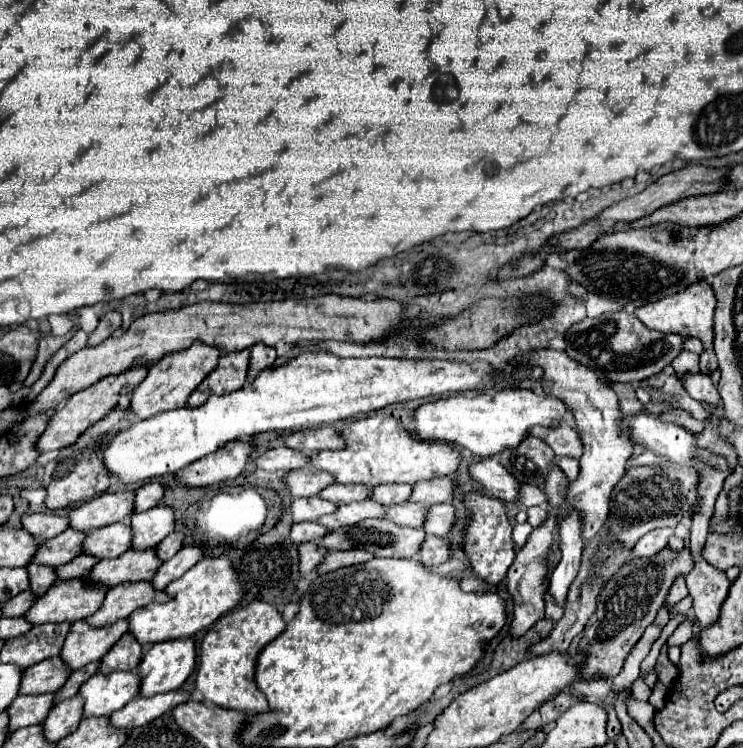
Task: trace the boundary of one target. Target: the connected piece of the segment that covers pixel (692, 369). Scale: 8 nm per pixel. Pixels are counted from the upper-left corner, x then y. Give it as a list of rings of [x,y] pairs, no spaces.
[[[684,350],[673,360],[671,366],[678,377],[685,373],[697,373],[699,372],[699,355]]]

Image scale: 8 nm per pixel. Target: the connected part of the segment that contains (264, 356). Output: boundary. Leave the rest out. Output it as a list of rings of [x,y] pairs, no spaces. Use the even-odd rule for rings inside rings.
[[[261,343],[253,345],[247,379],[253,381],[253,379],[257,377],[257,373],[263,371],[263,369],[267,369],[267,367],[271,367],[271,365],[275,363],[275,359],[277,359],[277,353],[275,353],[273,347],[269,347],[269,345],[261,345]]]

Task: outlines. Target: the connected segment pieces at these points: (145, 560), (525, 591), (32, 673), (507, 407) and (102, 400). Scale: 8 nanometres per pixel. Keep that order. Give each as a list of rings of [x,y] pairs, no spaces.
[[[155,549],[149,551],[125,551],[115,559],[101,559],[89,573],[91,583],[103,583],[105,587],[121,583],[149,581],[161,561],[155,557]]]
[[[549,513],[547,521],[541,527],[533,529],[533,533],[529,535],[525,547],[517,553],[513,565],[509,567],[507,593],[511,595],[511,601],[515,605],[513,621],[511,621],[511,627],[509,627],[509,635],[513,639],[519,639],[521,635],[525,635],[527,629],[533,627],[545,613],[543,611],[543,593],[545,593],[545,589],[549,585],[549,555],[553,553],[555,563],[561,557],[561,553],[559,553],[559,533],[557,533],[557,527],[555,527],[555,517],[557,517],[557,513]]]
[[[49,657],[23,671],[19,693],[21,695],[55,693],[65,683],[67,677],[69,677],[69,671],[65,669],[63,661],[59,657]]]
[[[503,389],[487,391],[479,395],[455,395],[423,403],[413,411],[415,433],[427,441],[447,441],[469,449],[477,457],[491,457],[501,453],[505,447],[517,447],[533,425],[553,427],[565,415],[565,405],[559,399],[539,395],[535,391]]]
[[[133,367],[133,369],[127,369],[121,375],[109,375],[109,377],[101,379],[101,381],[97,381],[95,385],[91,385],[87,389],[81,389],[75,395],[71,395],[67,399],[67,403],[63,407],[57,407],[57,411],[49,419],[49,425],[47,425],[45,433],[37,441],[37,451],[45,453],[45,451],[55,451],[55,449],[63,449],[63,447],[73,445],[77,441],[77,437],[89,425],[93,425],[95,421],[103,419],[107,415],[107,411],[113,409],[123,395],[131,393],[145,379],[145,375],[147,375],[147,367]]]

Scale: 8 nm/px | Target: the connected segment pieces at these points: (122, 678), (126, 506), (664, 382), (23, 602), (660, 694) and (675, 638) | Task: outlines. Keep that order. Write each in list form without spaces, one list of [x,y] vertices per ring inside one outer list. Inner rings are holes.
[[[115,671],[109,675],[93,675],[79,687],[79,697],[85,699],[85,717],[103,717],[137,697],[139,677],[133,671]]]
[[[103,493],[75,509],[69,511],[69,527],[89,533],[91,529],[99,529],[117,521],[127,521],[133,513],[133,495],[135,493]],[[95,525],[95,527],[83,527]]]
[[[659,373],[657,377],[649,377],[641,381],[641,385],[637,387],[637,397],[645,405],[645,409],[653,415],[659,415],[675,407],[689,411],[699,421],[703,421],[707,415],[701,403],[693,401],[685,393],[685,387],[681,385],[681,381],[671,373]]]
[[[19,593],[17,597],[11,597],[7,603],[1,605],[1,611],[5,617],[21,617],[21,613],[25,613],[35,601],[35,595],[31,593]]]
[[[659,681],[656,682],[652,691],[649,703],[655,707],[656,710],[660,710],[664,707],[667,697],[669,695],[668,689]]]
[[[689,615],[683,623],[679,623],[679,627],[673,631],[673,635],[669,637],[667,645],[683,645],[685,641],[689,641],[693,637],[695,631],[695,619]]]

